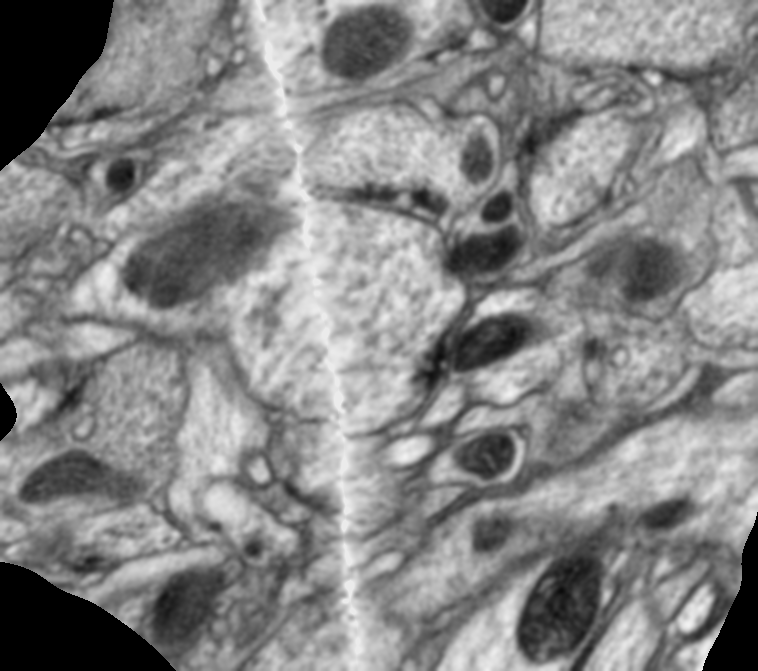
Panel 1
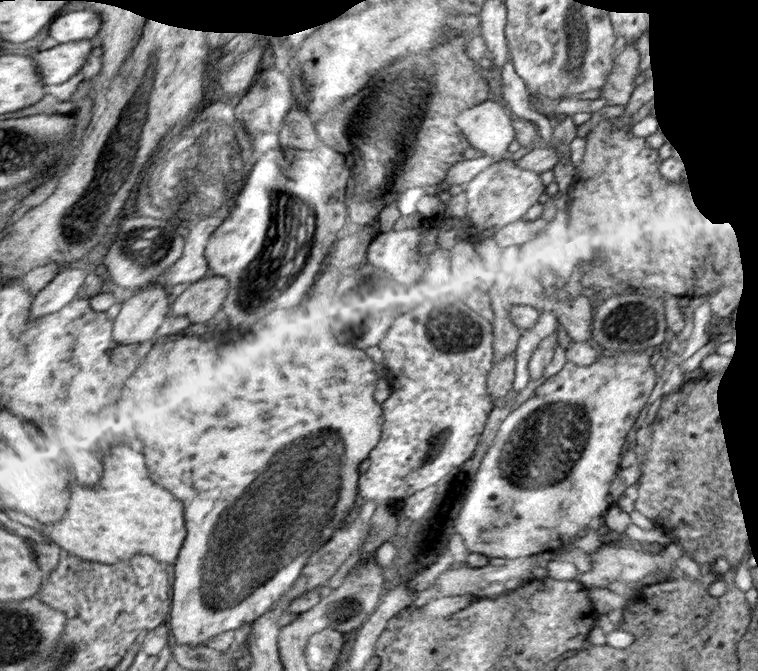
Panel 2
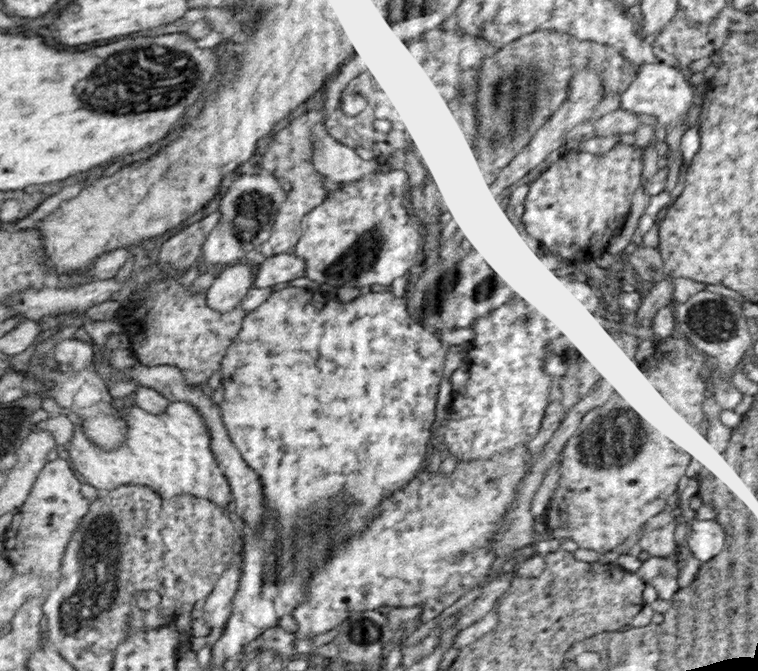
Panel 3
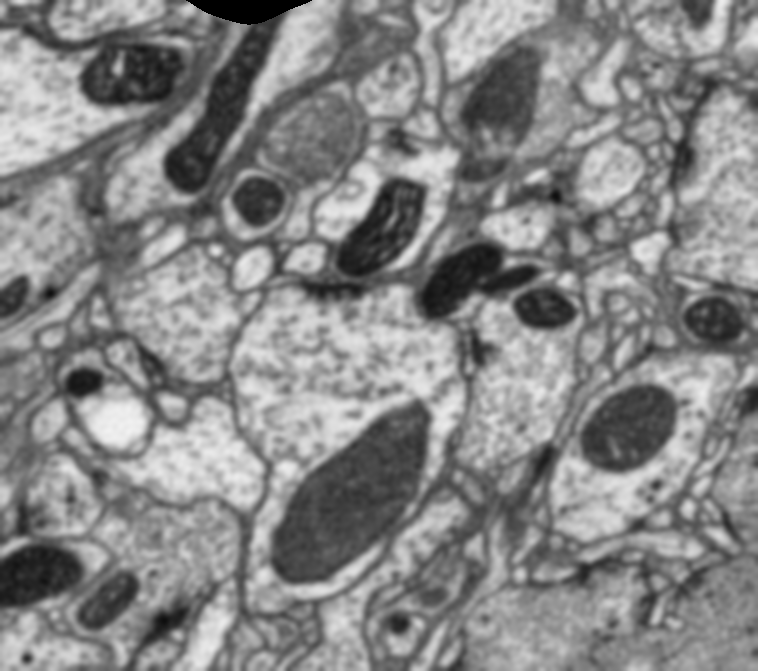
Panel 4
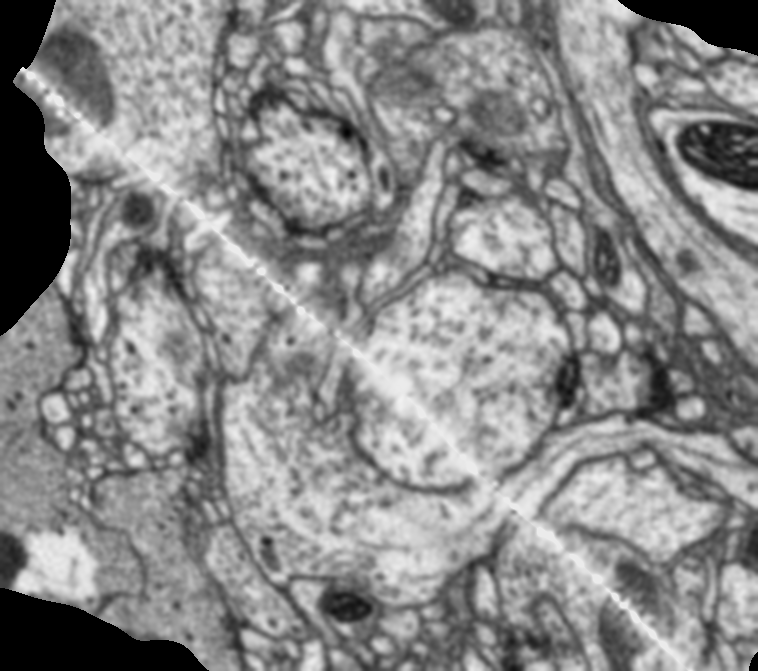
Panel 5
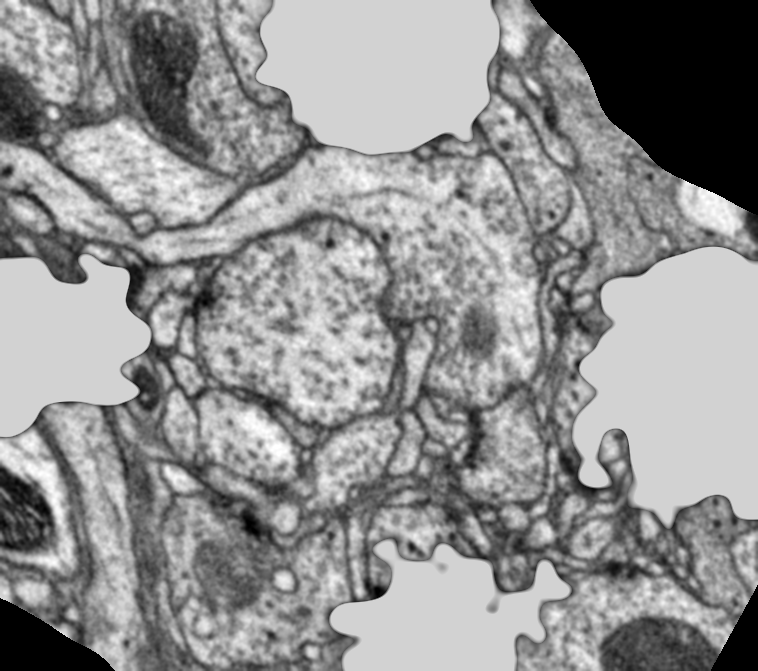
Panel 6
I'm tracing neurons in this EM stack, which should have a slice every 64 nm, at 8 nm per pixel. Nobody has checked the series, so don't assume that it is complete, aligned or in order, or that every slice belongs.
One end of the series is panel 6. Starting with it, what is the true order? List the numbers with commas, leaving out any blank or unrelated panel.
6, 5, 3, 1, 4, 2

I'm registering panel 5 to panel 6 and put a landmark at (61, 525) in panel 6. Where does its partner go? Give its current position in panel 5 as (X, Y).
(664, 143)

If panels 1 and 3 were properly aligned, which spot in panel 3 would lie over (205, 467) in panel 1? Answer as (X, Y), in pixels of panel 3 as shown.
(142, 458)

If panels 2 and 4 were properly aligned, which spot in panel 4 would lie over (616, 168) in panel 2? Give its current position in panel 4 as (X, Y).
(729, 147)

